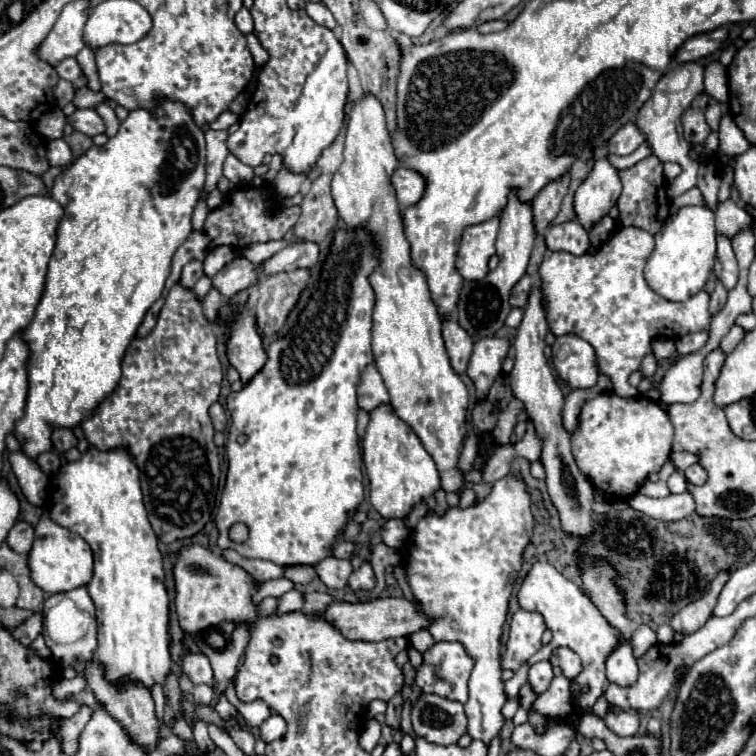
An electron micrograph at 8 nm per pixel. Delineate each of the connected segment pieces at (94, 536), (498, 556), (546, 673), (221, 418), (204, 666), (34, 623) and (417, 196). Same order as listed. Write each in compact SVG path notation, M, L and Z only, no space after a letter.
M88 447L86 453L82 453L82 457L78 461L70 461L64 463L58 473L54 475L54 483L52 483L52 505L50 505L50 519L66 529L70 529L72 533L80 535L94 551L94 577L90 579L88 593L94 601L96 607L96 621L98 621L98 649L94 653L94 659L98 659L104 669L106 669L106 679L110 681L120 681L120 679L132 679L138 681L146 687L152 687L154 683L164 683L166 675L170 673L170 651L168 651L168 593L164 587L164 567L162 567L162 553L158 549L158 537L154 533L154 529L150 529L150 521L146 517L146 507L142 501L142 487L140 487L140 473L138 467L134 465L134 461L130 461L130 453L126 453L126 449L94 449Z
M508 473L492 485L492 491L482 501L474 501L466 509L448 507L442 515L438 511L430 511L422 519L418 519L410 535L414 543L414 547L408 547L410 563L408 559L404 559L402 563L408 585L420 609L426 613L426 617L430 617L428 631L434 641L458 641L474 659L474 669L468 681L470 697L464 709L468 717L468 735L472 739L480 739L484 745L490 745L490 741L498 737L504 727L502 705L506 703L506 691L500 665L500 637L508 615L508 599L512 595L518 571L522 569L522 553L534 533L534 517L530 505L532 499L526 491L524 479Z
M540 661L540 663L534 663L530 667L528 683L530 683L530 687L532 687L532 691L536 695L544 693L548 689L550 681L552 681L552 665L550 665L550 661Z
M214 403L210 407L210 417L212 417L212 423L214 423L214 429L216 431L224 431L226 425L228 425L228 417L226 417L226 411L220 403Z
M186 645L182 649L184 649L184 657L182 657L184 675L188 675L194 685L206 683L214 687L214 671L212 671L210 659L202 651L190 651L190 647Z
M38 611L38 613L34 613L26 623L14 627L12 633L14 633L16 639L20 639L20 643L30 645L30 643L38 637L38 633L42 631L42 621L44 621L44 615L42 615L42 611Z
M398 167L394 171L392 185L396 189L400 207L404 207L404 209L410 205L416 205L426 191L426 179L418 171L412 171L406 167Z

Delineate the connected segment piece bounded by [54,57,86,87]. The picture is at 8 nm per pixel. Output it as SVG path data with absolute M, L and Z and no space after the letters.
M68 57L68 59L60 61L54 69L56 69L56 73L58 73L62 79L70 81L74 87L82 87L82 85L86 85L86 77L82 75L82 69L78 67L76 59Z

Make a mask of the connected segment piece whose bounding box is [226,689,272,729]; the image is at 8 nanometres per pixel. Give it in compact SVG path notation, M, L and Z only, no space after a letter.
M232 689L226 691L226 697L230 699L230 703L234 703L234 707L238 709L238 713L242 715L246 727L260 727L262 721L266 721L266 717L272 715L272 709L262 701L262 699L256 699L256 701L250 701L250 703L240 703L236 699L236 693L232 693Z

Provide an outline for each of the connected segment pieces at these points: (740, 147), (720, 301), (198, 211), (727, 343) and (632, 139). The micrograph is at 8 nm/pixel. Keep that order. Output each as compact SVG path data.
M726 115L721 119L721 136L719 136L720 152L730 157L742 155L746 149L752 147L752 143L746 139L746 135L742 133L742 129L738 129L738 125L734 123L734 119L730 115Z
M718 283L716 285L716 289L714 289L714 293L710 295L710 317L714 317L722 307L724 307L724 303L726 303L726 289Z
M202 189L200 191L200 201L198 201L198 205L196 205L196 209L194 209L194 213L192 213L192 227L194 229L200 229L202 225L204 225L204 219L206 219L206 213L208 213L208 207L206 207L206 191Z
M734 325L730 331L728 331L728 335L722 339L722 343L720 343L720 349L724 351L724 353L730 353L738 343L740 343L740 339L744 337L744 329L742 327L738 327L738 325Z
M626 123L622 129L618 129L618 133L614 133L614 137L610 137L608 149L614 155L630 155L638 145L644 143L644 139L646 137L636 129L634 123Z

